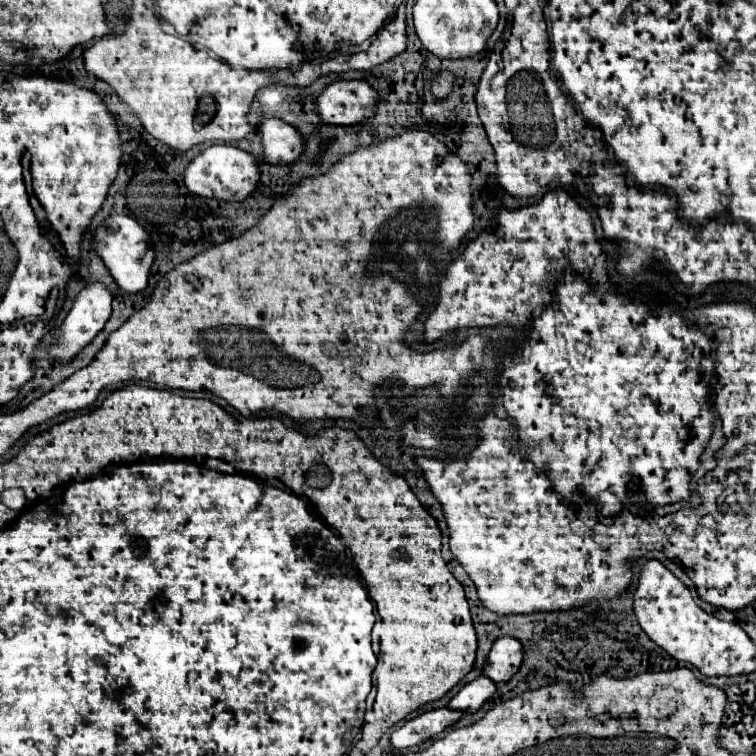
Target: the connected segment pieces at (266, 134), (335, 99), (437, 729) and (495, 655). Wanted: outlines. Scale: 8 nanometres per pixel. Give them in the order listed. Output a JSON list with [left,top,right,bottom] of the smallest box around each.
[[260,120,300,164],[314,80,376,126],[390,708,462,750],[482,636,522,682]]

